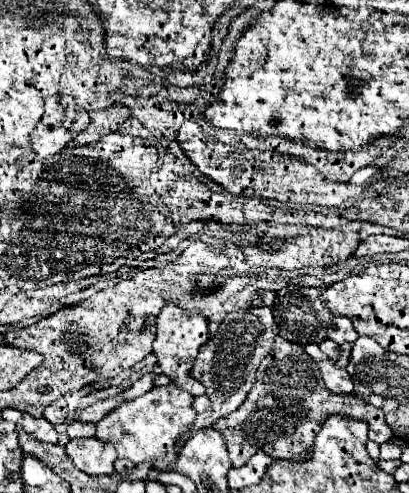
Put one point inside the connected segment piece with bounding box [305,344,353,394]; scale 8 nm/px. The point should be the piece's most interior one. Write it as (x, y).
(337, 380)

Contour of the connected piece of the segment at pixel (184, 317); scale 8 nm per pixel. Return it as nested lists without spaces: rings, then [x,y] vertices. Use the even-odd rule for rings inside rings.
[[[167,302],[161,308],[161,314],[157,316],[157,336],[153,342],[153,352],[157,356],[157,364],[161,366],[161,372],[171,378],[173,384],[177,384],[183,390],[189,390],[194,396],[205,394],[205,386],[191,376],[193,362],[197,358],[197,352],[205,340],[209,340],[209,320],[203,314],[189,314],[181,310],[177,304]]]

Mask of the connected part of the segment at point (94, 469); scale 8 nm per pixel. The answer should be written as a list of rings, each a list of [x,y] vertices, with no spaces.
[[[79,438],[71,440],[65,450],[73,464],[89,476],[111,476],[115,472],[113,464],[117,460],[117,452],[107,442],[97,438]]]

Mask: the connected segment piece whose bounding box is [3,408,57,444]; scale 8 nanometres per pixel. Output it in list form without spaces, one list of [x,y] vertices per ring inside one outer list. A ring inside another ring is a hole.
[[[7,408],[7,410],[3,410],[3,420],[9,420],[9,422],[21,426],[31,438],[35,438],[39,442],[57,444],[57,432],[55,432],[53,424],[49,420],[45,420],[45,418],[33,418],[27,412]]]

